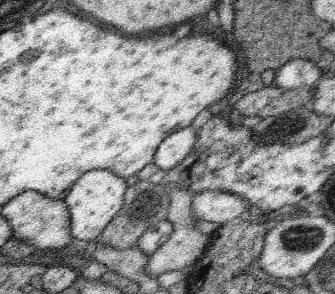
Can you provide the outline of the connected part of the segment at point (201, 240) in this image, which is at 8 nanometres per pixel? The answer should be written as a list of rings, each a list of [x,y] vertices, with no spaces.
[[[169,185],[167,187],[169,187],[167,195],[172,204],[172,210],[168,212],[167,220],[173,223],[175,233],[171,235],[171,239],[165,245],[161,245],[155,253],[149,255],[149,259],[145,263],[145,273],[147,275],[159,275],[172,271],[180,271],[181,269],[195,269],[197,261],[209,251],[213,236],[212,233],[206,234],[201,232],[195,226],[201,219],[197,219],[191,213],[191,199],[193,199],[194,193],[187,189],[177,189]]]

